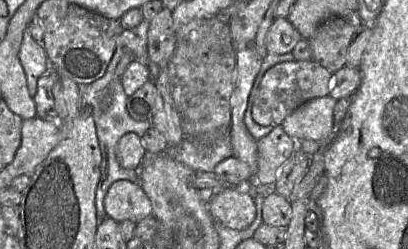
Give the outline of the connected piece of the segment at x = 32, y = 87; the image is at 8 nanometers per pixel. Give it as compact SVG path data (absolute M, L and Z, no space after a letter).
M28 27L23 33L19 60L26 75L29 95L33 99L37 92L38 79L50 70L50 62L42 43L33 39Z

